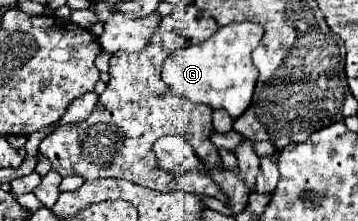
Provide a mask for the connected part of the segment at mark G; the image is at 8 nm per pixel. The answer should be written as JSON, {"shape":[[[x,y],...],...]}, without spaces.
{"shape":[[[251,21],[219,27],[219,31],[215,31],[207,41],[183,47],[169,55],[163,63],[163,81],[179,97],[211,105],[213,109],[225,109],[233,119],[237,119],[249,107],[255,91],[257,67],[251,61],[251,51],[259,45],[261,37],[261,25]]]}

